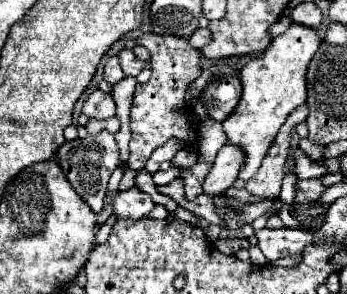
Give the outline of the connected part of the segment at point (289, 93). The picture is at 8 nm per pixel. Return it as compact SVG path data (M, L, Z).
M292 22L290 28L276 36L272 44L256 58L252 58L240 72L242 98L236 112L222 122L228 136L228 144L238 144L246 154L246 164L240 172L242 180L248 180L262 164L270 144L274 142L278 130L290 112L306 102L306 72L312 56L320 46L320 36L314 28Z

